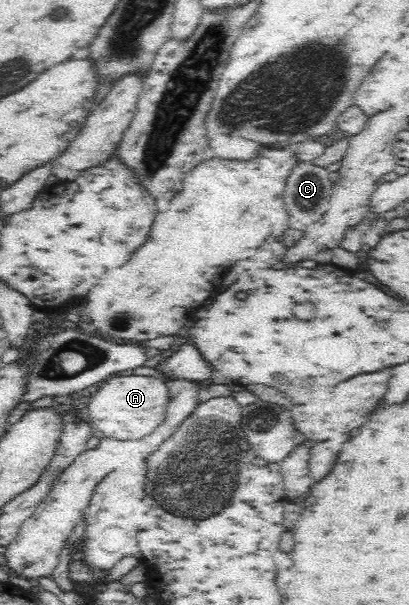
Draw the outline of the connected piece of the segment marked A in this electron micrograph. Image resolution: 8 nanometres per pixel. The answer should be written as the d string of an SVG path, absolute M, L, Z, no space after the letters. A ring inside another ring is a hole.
M114 374L98 383L91 391L87 412L91 425L99 435L139 440L142 436L154 433L164 419L169 389L166 379L160 376Z

